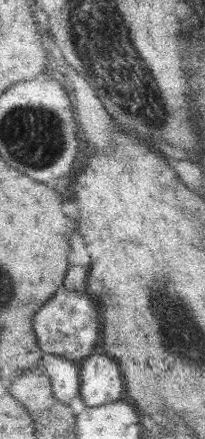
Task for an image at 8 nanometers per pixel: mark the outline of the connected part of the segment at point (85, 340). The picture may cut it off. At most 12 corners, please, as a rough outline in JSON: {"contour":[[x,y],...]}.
{"contour":[[57,290],[32,318],[43,353],[95,352],[99,301]]}

